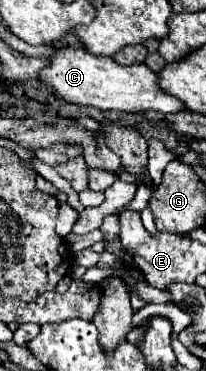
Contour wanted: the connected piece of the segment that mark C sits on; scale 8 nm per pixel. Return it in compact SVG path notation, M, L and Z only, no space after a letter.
M59 47L51 57L51 65L39 73L45 87L53 89L61 99L75 105L91 105L101 111L125 111L143 113L159 111L163 115L179 113L185 105L159 87L159 75L145 63L123 67L111 57L95 57L85 49Z

